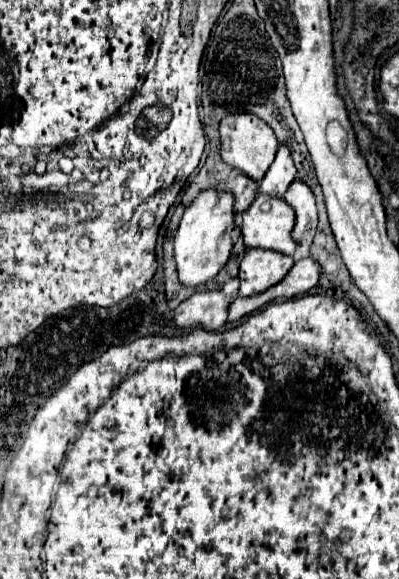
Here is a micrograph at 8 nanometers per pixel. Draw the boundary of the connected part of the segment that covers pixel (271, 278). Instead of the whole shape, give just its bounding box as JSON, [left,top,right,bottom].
[239,248,295,296]

